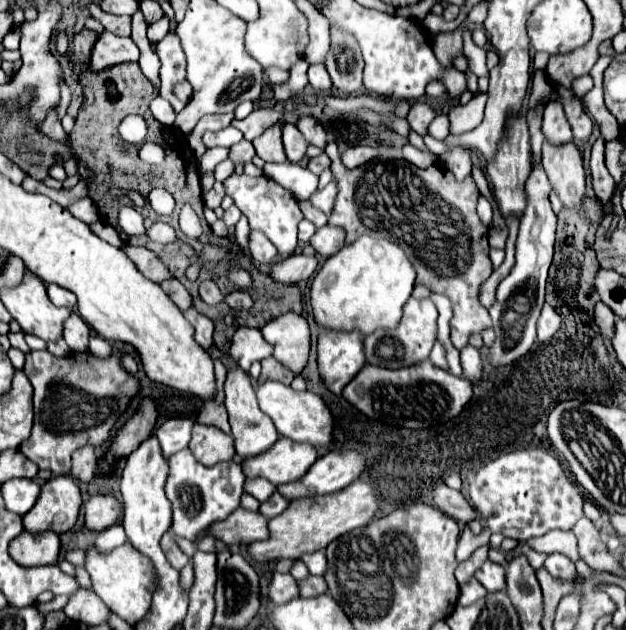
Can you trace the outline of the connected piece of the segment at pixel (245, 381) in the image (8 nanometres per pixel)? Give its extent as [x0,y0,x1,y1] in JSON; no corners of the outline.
[223,367,279,457]

